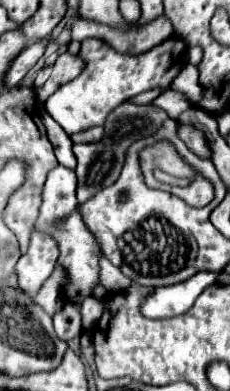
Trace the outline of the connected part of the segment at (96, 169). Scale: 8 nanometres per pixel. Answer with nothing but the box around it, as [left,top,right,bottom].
[71,102,167,204]

